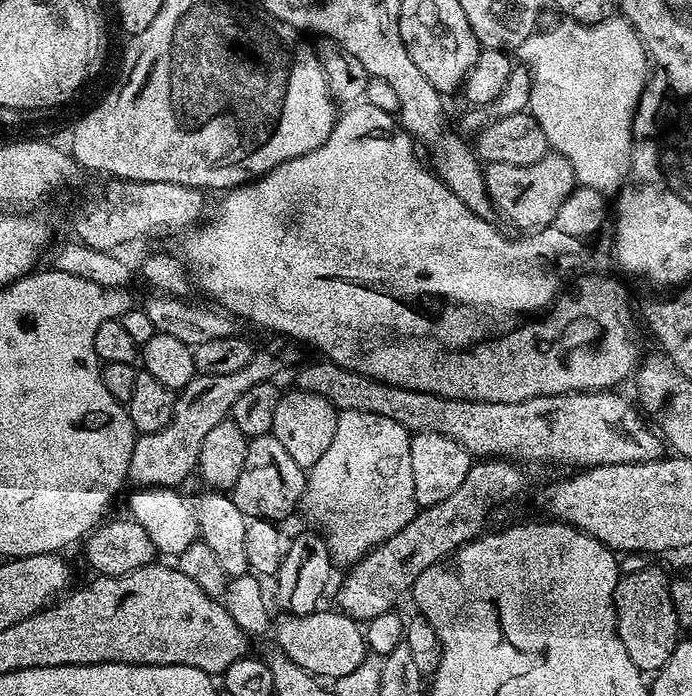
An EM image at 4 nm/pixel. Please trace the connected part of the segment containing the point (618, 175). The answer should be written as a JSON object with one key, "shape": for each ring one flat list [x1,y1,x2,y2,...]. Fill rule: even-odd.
{"shape":[[567,18,560,20,561,24,556,24,553,28,537,30,533,32,526,42,522,42,518,49,521,56,523,67,532,76,532,89,530,90,530,102,528,112,542,126,542,134,546,134,546,142,549,149,555,155,564,156,570,162,570,166,576,175,577,185,585,188,592,188,596,192,603,194,619,193,621,184,628,179,628,167,632,164,632,119,636,116,636,107,640,101,640,95,644,89,644,83,648,81,650,75,650,61,648,53,644,50,644,44,640,41,640,36,632,29,632,25,623,18,611,18,600,21,597,24,577,24]]}

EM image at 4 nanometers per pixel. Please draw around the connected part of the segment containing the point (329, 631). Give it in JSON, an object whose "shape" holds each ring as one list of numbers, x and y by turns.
{"shape":[[320,608,308,615,284,614,281,617,277,624,275,621,272,628,275,645,283,650,292,662,302,666,313,676,330,678,329,680,347,679,365,665,368,651,363,629,356,620,343,612,334,608]]}

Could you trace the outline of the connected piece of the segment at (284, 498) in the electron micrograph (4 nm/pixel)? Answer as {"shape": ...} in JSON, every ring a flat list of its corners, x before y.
{"shape":[[272,435,253,436,248,442,248,453,246,454,246,466,242,466,242,475,238,477,238,482,230,489,230,497,235,506,247,518,263,518,275,521,276,516,284,516,287,512,292,512,303,501,304,498,304,482,306,479,305,469,298,466,298,462,294,462,294,458,290,458,290,454,286,454,286,450,282,446,282,442,278,442,278,438]]}

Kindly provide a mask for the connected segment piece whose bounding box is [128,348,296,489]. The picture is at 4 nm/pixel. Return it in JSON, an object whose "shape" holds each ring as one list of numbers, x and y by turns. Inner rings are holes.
{"shape":[[288,348,284,353,257,351,252,357,250,366,242,366,235,374,214,374,202,376,197,374,185,388,179,389,174,406,172,421,162,430,141,432,134,442,134,454,130,454,128,467,128,480,133,485,142,488,174,488,179,489,180,483,188,475,197,471,200,455,202,454,202,441,218,422,229,419,234,402,250,386,263,380,272,380,275,372,283,364,292,364,296,360,296,352]]}

